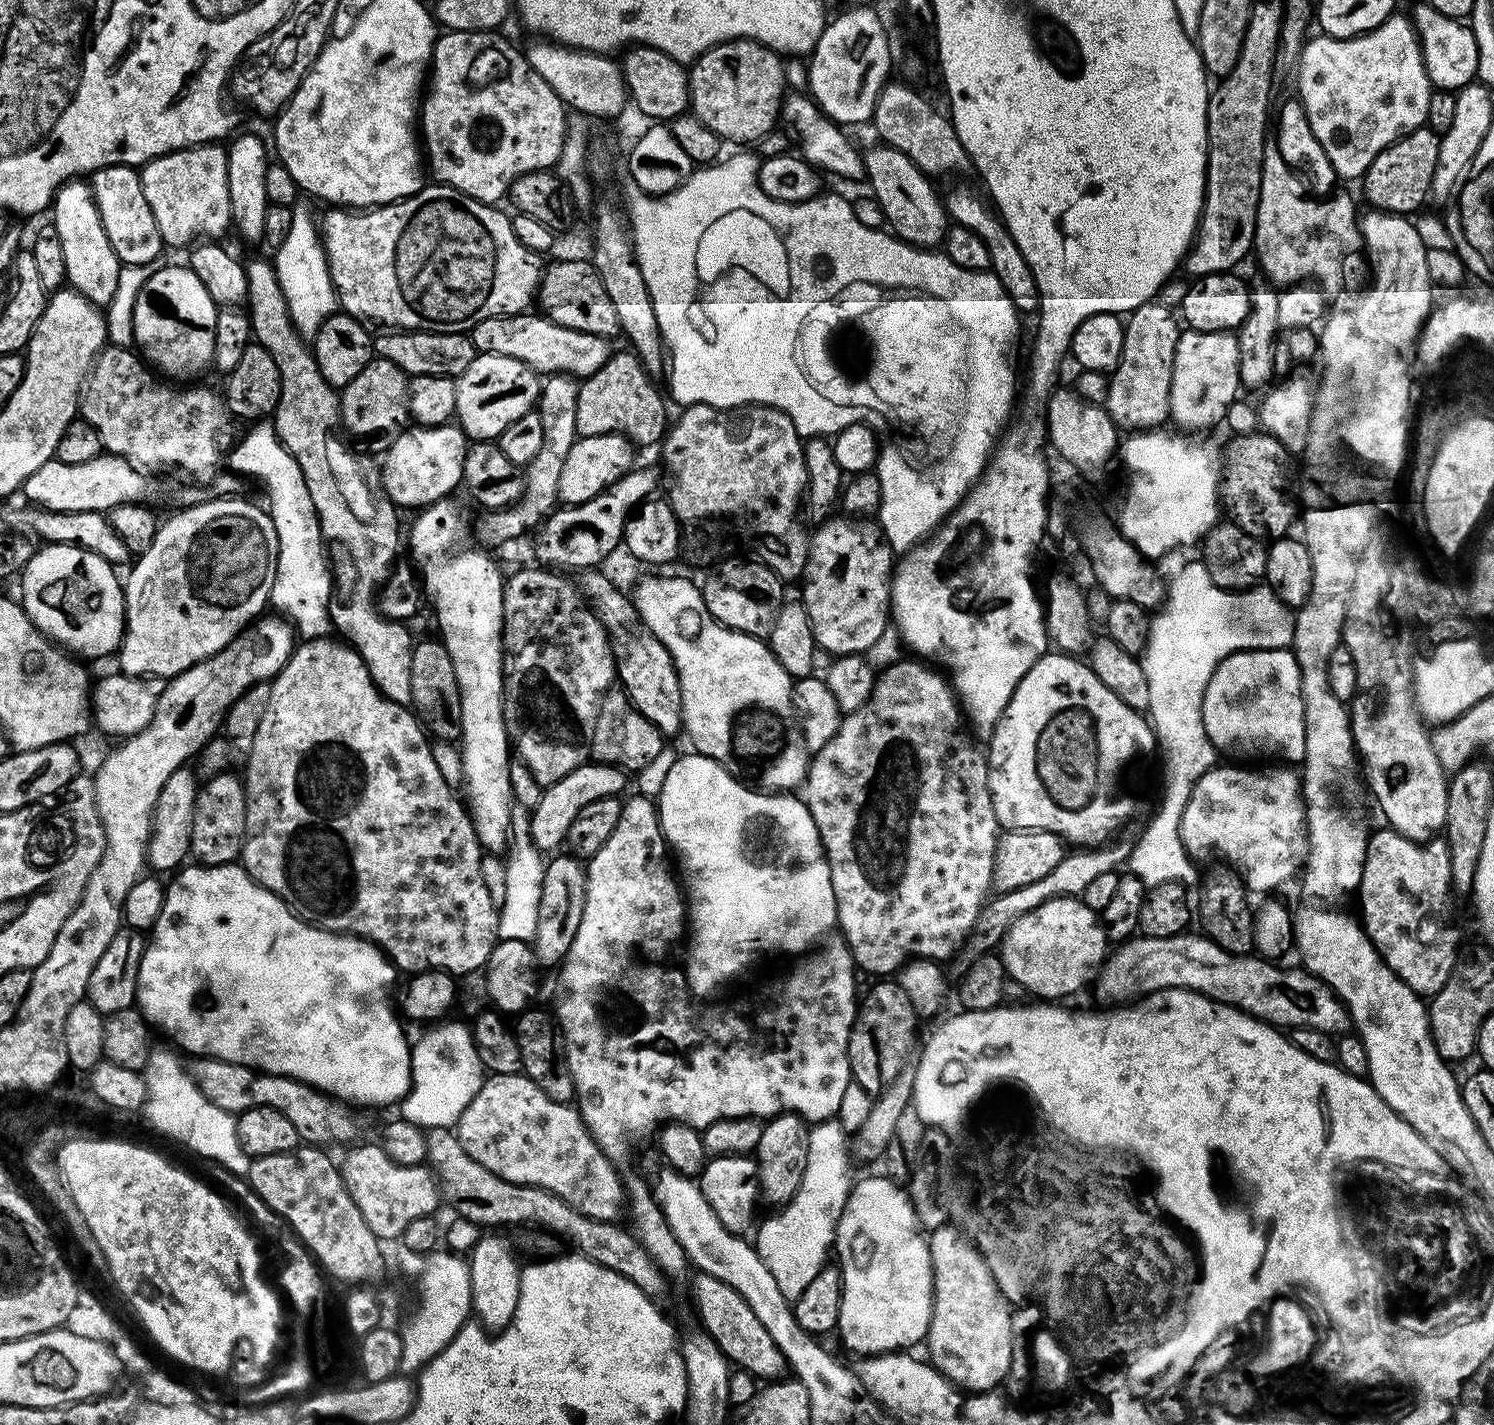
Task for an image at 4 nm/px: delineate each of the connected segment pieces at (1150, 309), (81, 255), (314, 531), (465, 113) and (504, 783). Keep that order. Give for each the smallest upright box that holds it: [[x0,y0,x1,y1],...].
[[1106,303,1182,430],[54,178,121,306],[232,422,334,637],[422,31,569,206],[406,498,514,854]]

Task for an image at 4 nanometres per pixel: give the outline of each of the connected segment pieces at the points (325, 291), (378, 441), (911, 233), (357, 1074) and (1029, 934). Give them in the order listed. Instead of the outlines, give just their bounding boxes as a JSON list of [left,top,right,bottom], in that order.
[[274,198,338,338],[339,358,410,454],[863,142,950,249],[138,864,412,1105],[1006,896,1110,992]]

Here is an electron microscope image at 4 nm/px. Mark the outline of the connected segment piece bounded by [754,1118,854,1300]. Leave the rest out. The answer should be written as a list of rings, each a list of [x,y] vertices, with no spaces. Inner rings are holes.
[[[833,1118],[817,1123],[811,1129],[808,1138],[808,1165],[806,1174],[800,1183],[800,1189],[792,1196],[787,1204],[779,1209],[777,1216],[772,1216],[760,1228],[760,1237],[754,1240],[754,1247],[762,1262],[766,1263],[767,1268],[779,1282],[779,1288],[789,1300],[795,1300],[800,1296],[810,1282],[829,1263],[828,1251],[833,1251],[837,1243],[837,1227],[840,1216],[844,1213],[847,1206],[848,1196],[852,1193],[854,1176],[848,1173],[848,1152],[850,1156],[850,1136],[844,1133],[844,1128],[839,1124],[839,1119]]]

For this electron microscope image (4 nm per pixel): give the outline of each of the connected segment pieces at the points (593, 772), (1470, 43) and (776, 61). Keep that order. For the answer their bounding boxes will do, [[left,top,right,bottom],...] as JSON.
[[531,762,625,854],[1410,2,1478,90],[688,40,786,146]]

